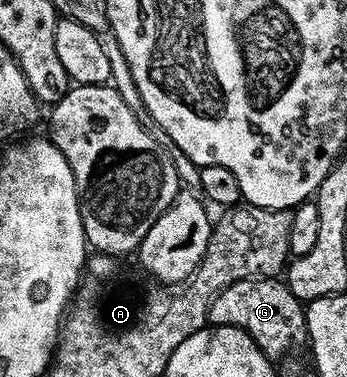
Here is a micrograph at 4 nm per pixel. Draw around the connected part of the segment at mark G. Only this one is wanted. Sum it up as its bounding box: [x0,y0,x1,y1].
[208,277,309,361]

